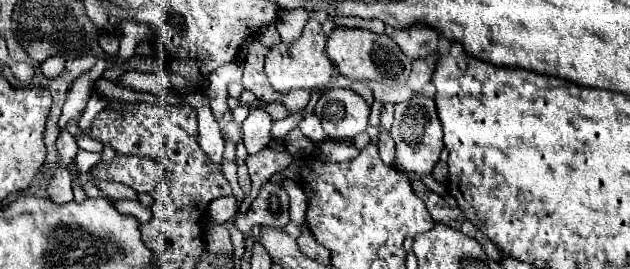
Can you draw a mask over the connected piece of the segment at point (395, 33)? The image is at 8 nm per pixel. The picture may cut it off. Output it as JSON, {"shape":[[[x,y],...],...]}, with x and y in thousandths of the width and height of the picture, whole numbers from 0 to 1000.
{"shape":[[[613,97],[613,134],[619,134],[654,223],[689,201],[695,171],[695,119],[683,112],[679,97],[654,97],[648,112]]]}

